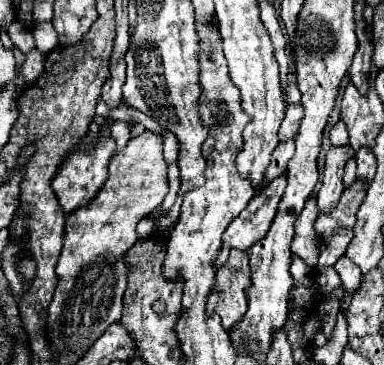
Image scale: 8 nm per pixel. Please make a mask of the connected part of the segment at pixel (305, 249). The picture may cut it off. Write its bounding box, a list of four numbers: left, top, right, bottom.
[291,196,319,268]

